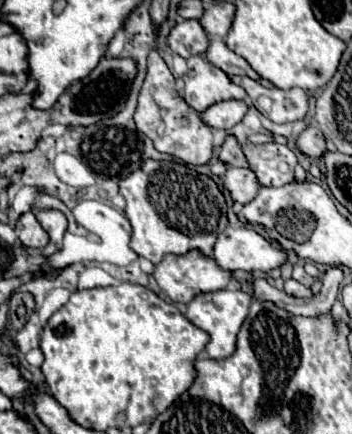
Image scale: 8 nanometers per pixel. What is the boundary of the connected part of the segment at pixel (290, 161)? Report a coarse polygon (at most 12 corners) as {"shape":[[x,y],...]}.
{"shape":[[277,142],[243,150],[263,186],[295,182],[297,158]]}

